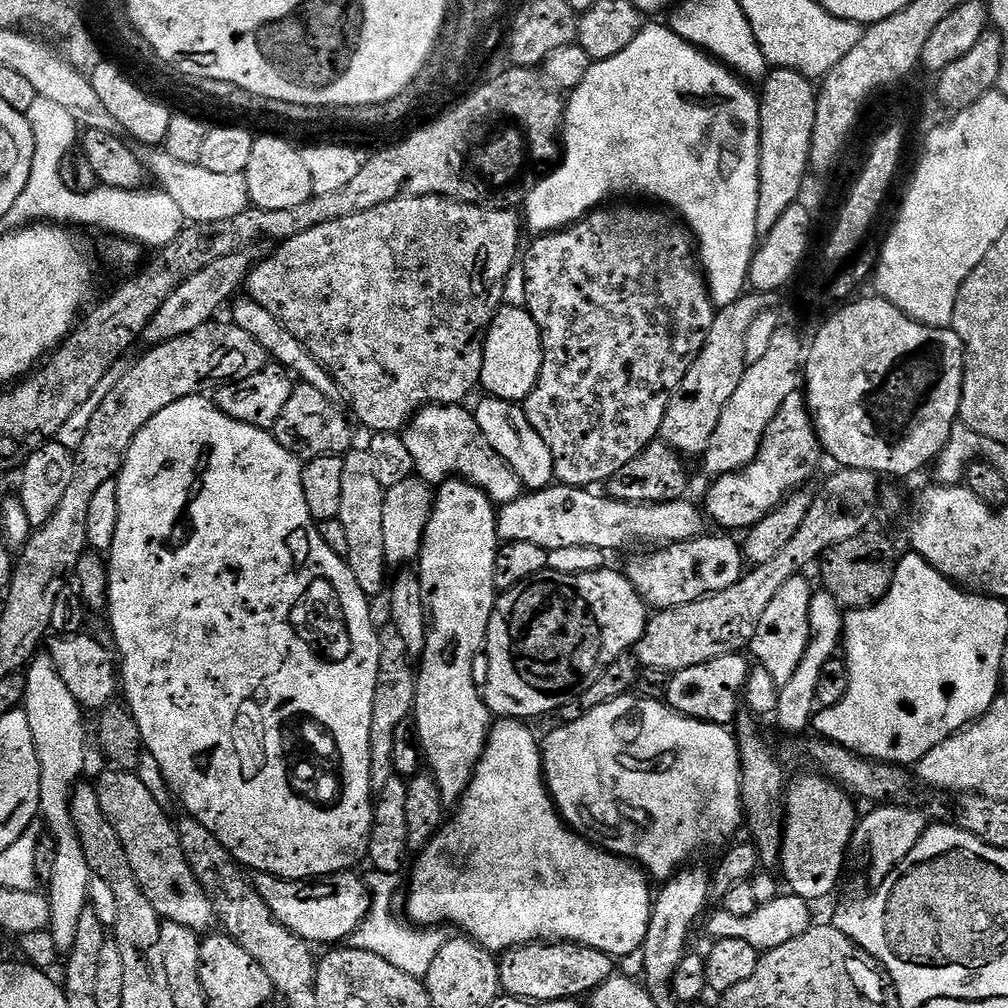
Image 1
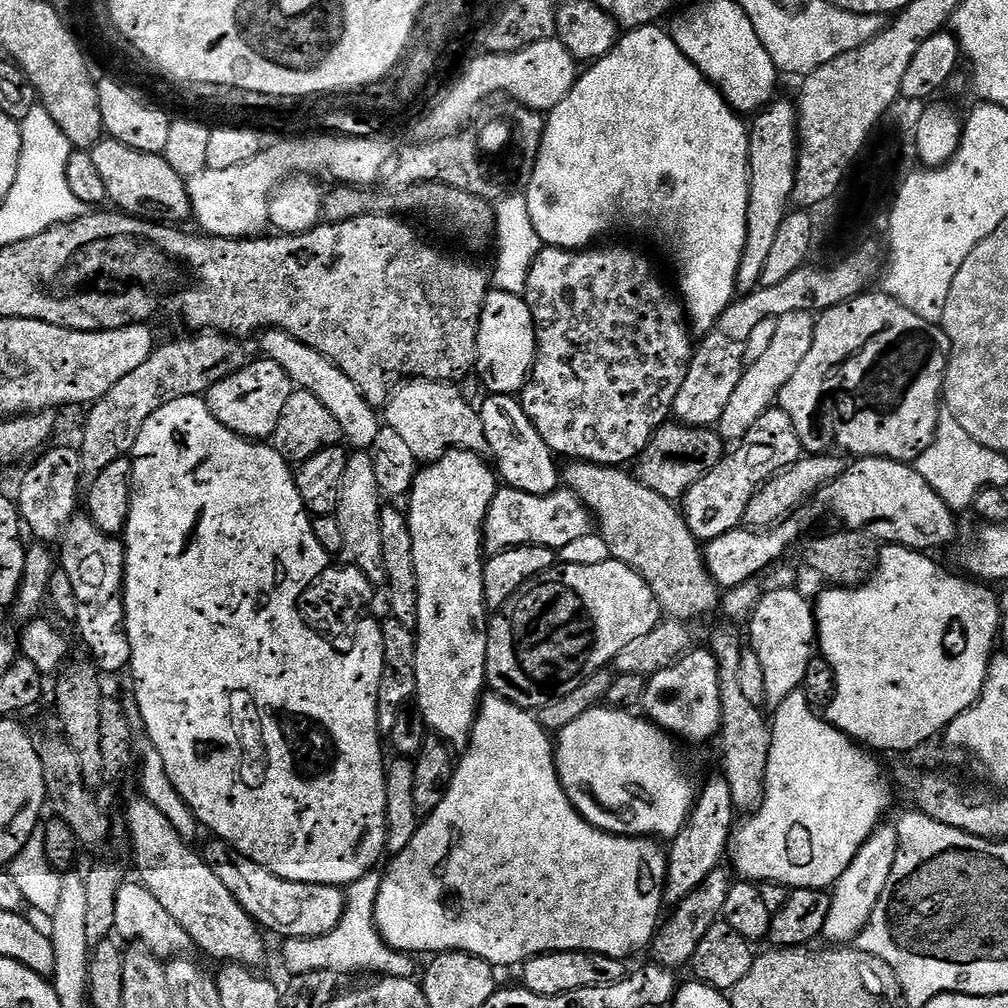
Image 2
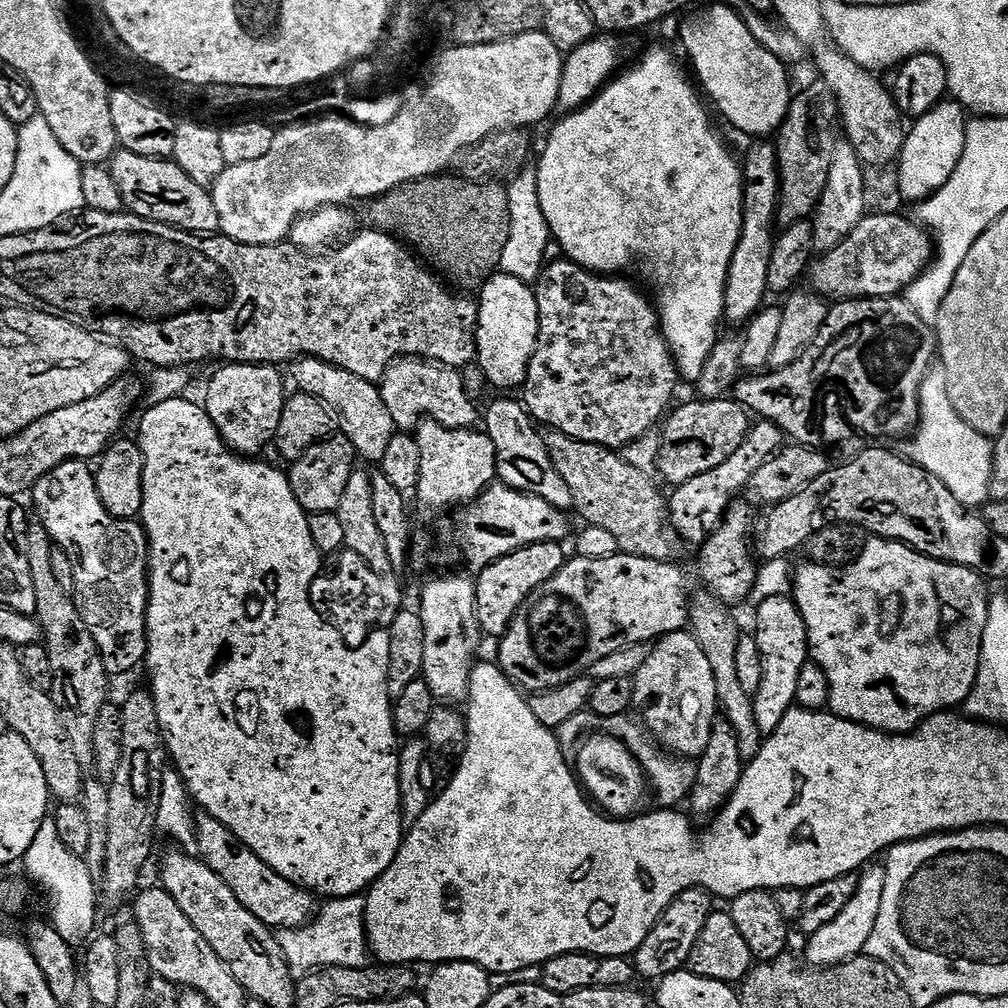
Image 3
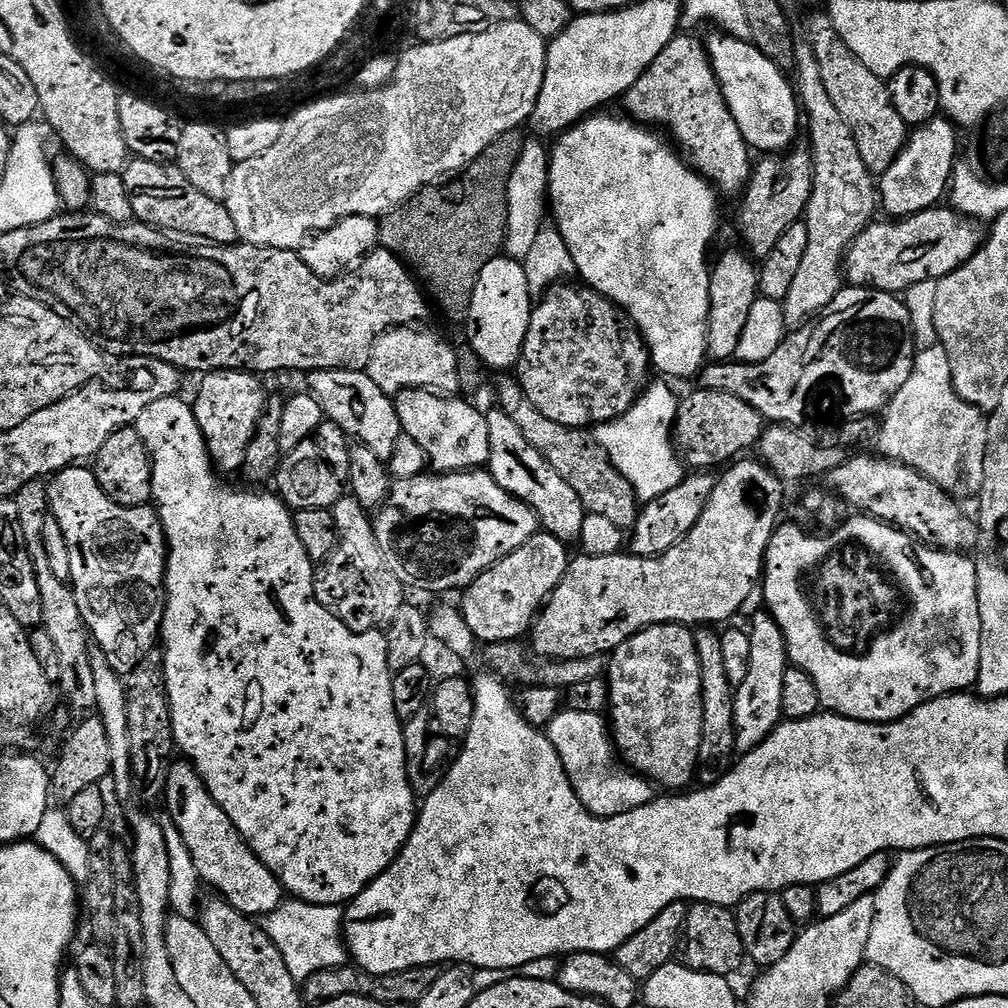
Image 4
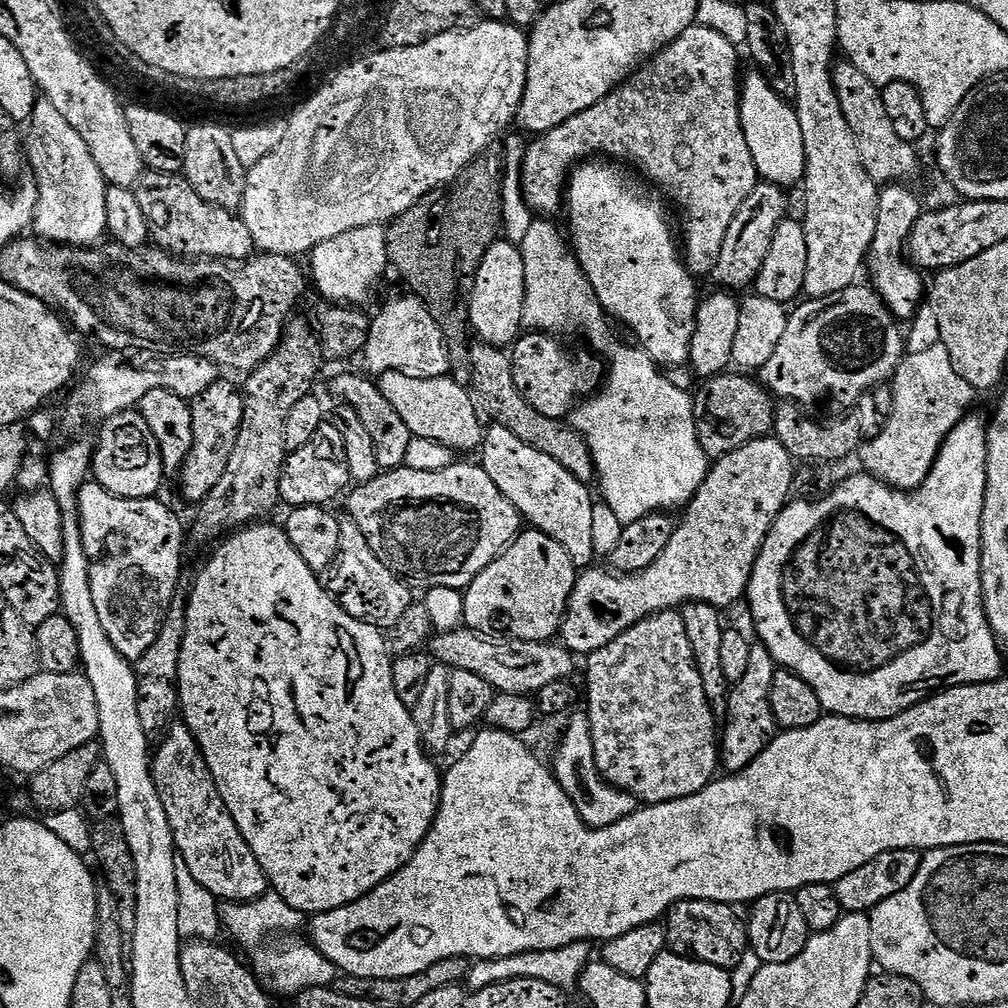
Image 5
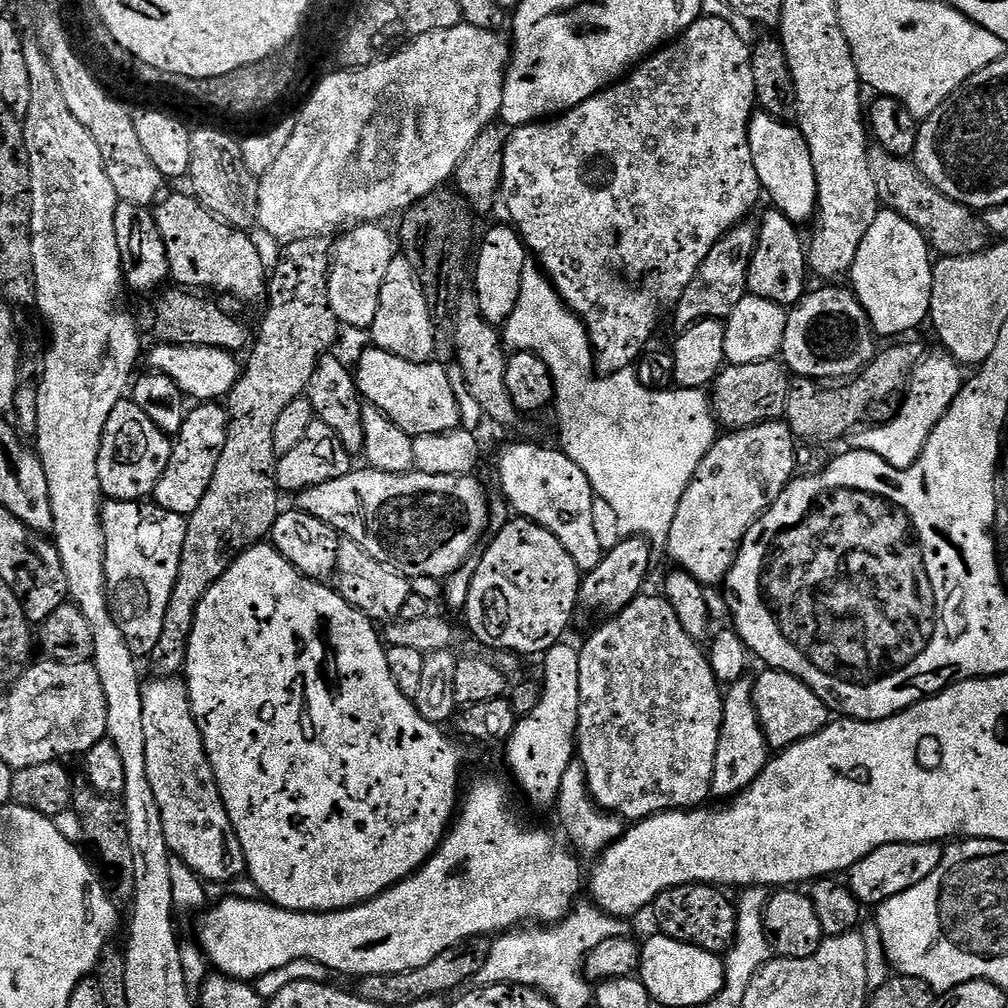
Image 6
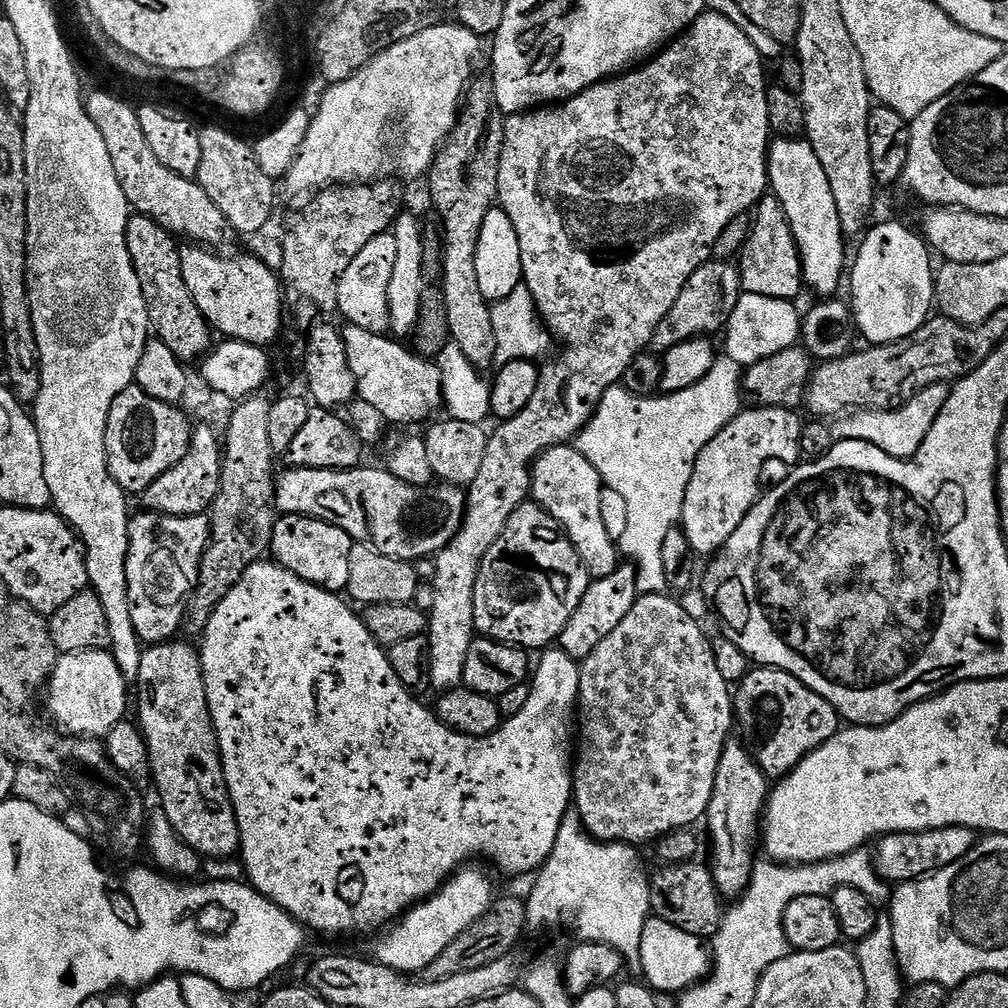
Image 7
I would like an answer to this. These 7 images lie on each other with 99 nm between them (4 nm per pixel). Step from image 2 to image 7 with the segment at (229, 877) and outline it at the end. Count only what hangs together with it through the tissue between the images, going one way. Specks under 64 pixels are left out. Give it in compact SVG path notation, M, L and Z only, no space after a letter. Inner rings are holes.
M176 643L145 647L134 684L134 704L140 707L138 727L148 743L152 780L160 791L159 807L177 836L201 857L235 857L240 850L240 831L210 718L200 654L195 647Z

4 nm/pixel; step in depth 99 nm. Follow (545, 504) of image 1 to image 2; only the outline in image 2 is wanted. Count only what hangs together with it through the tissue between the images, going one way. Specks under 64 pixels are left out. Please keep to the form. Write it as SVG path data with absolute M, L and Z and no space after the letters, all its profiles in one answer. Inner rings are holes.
M504 486L497 491L488 511L484 523L484 546L492 554L506 548L520 548L524 544L559 550L569 542L589 535L593 528L592 513L573 492L557 490L545 496L535 496Z

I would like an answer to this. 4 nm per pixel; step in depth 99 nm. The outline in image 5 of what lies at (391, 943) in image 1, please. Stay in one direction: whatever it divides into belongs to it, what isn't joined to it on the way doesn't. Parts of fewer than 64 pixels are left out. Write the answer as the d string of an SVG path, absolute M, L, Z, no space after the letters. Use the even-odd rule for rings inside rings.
M269 890L245 904L221 900L219 909L223 931L228 931L244 947L243 955L252 971L273 993L291 997L311 988L327 988L337 979L335 966L316 949L307 935L299 936L300 927L306 924L305 913L294 910L278 893Z

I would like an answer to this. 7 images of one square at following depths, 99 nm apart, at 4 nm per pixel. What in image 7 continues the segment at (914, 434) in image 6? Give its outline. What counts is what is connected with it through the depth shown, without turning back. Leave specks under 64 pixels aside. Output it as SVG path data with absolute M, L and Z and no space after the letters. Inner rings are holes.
M935 384L887 412L849 411L831 421L832 436L836 442L870 442L870 446L878 446L878 450L895 456L898 460L907 460L920 449L926 434L930 434L930 426L934 426L938 414L942 414L946 406L949 391L949 385Z

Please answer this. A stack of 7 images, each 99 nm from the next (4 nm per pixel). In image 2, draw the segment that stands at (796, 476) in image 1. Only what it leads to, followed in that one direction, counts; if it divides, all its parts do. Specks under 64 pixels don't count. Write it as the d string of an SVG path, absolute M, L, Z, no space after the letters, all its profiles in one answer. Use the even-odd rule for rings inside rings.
M773 406L766 414L762 414L762 418L754 422L743 440L733 448L736 449L733 452L731 449L718 462L718 466L714 466L698 482L694 482L682 498L686 526L690 526L696 539L701 542L713 540L741 527L756 491L784 468L789 468L802 459L800 439L794 422L790 420L790 414L786 414L778 406Z

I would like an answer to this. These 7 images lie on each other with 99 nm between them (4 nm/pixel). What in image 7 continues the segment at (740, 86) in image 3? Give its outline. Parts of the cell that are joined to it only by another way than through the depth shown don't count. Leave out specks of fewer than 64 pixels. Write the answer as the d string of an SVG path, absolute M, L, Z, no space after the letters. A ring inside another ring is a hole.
M776 138L771 141L768 150L768 182L770 185L771 195L778 198L778 202L782 202L782 210L786 210L786 218L790 222L792 227L792 233L796 239L796 245L800 251L800 265L804 267L804 282L807 291L813 292L816 298L832 298L837 295L836 292L840 288L840 279L842 281L846 276L846 262L844 266L844 243L846 243L846 237L842 230L842 222L838 222L838 206L834 206L834 193L830 191L830 178L826 178L826 170L822 170L822 162L818 162L818 154L814 154L811 144L804 138Z

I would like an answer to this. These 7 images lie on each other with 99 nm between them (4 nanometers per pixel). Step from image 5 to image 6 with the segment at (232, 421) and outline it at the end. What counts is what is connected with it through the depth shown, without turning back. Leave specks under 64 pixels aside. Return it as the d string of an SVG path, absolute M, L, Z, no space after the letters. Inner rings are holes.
M200 402L192 407L187 409L182 426L175 433L170 462L162 478L158 478L154 493L158 507L185 518L198 510L206 490L210 490L210 478L214 478L214 470L218 470L218 458L222 458L222 446L226 446L228 437L228 410L223 403Z

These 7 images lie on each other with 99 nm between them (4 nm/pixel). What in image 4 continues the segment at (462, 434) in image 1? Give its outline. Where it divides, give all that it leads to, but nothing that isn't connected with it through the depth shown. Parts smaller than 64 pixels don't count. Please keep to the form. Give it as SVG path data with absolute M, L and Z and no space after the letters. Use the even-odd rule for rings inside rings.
M416 326L390 328L377 338L366 369L374 386L393 398L405 388L426 388L437 394L459 393L456 348L432 332L418 329Z

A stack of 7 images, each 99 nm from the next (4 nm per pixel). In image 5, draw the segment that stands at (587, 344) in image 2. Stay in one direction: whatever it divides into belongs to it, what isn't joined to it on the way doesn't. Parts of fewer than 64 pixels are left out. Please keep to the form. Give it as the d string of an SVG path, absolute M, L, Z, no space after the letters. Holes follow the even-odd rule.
M528 330L510 348L518 394L522 394L538 414L546 414L551 420L571 417L572 409L593 395L606 376L606 364L599 355L588 350L571 352L560 344L563 343L549 333Z

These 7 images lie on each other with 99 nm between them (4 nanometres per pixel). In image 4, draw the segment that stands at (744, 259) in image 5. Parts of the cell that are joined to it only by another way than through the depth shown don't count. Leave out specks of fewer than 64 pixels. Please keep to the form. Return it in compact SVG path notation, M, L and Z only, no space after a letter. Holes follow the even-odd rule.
M793 147L783 154L772 154L755 165L752 179L742 193L744 205L736 224L740 227L740 240L753 261L763 262L774 250L778 238L790 226L805 219L812 193L812 154L807 147Z

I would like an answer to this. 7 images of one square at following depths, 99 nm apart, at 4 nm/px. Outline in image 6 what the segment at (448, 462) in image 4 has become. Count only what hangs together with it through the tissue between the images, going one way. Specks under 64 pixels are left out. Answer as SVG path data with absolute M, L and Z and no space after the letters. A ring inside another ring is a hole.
M368 346L361 354L360 361L354 364L354 375L361 397L371 407L382 410L382 414L386 414L394 423L402 426L402 430L406 430L408 436L415 438L422 434L442 434L446 430L461 427L458 398L448 377L448 368L436 363L415 364L406 358L400 358L398 354L390 354L382 348Z

